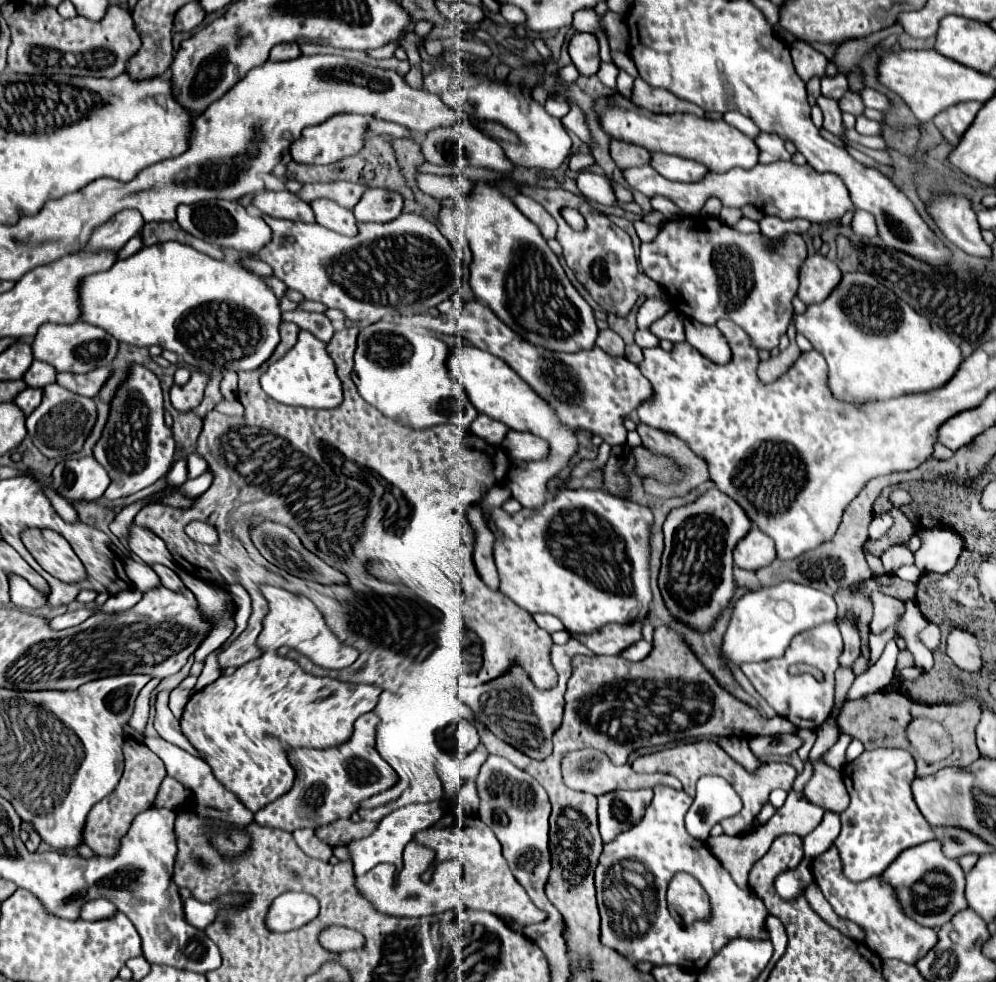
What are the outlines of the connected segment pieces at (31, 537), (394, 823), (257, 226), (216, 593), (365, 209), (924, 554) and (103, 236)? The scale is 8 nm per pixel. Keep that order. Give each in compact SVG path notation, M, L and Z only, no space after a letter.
M28 529L22 533L22 541L32 557L60 581L76 583L86 579L82 561L62 535L48 529Z
M434 801L434 803L416 803L416 805L408 805L408 807L402 807L402 809L392 811L388 817L384 817L384 819L378 823L378 827L374 829L374 833L370 833L368 837L362 837L362 839L356 839L356 841L346 843L346 847L348 847L350 853L352 853L355 875L358 876L368 873L368 871L370 871L374 865L378 865L378 863L402 861L402 851L404 851L406 843L412 841L412 837L414 837L418 831L424 831L424 829L432 827L440 817L442 817L440 801Z
M204 201L204 203L194 203L194 205L182 205L178 207L178 223L184 231L188 231L190 235L204 239L212 245L220 245L220 247L232 247L238 251L246 251L256 255L264 245L270 243L272 239L272 231L266 223L262 223L262 217L254 217L250 215L240 203L234 201Z
M178 573L180 579L184 581L184 585L194 591L198 603L200 603L200 611L212 621L212 631L210 635L204 639L204 643L200 645L200 649L194 653L195 661L204 661L206 655L210 655L214 649L218 649L234 631L234 621L228 615L228 603L230 603L230 593L218 587L212 587L208 583L204 583L202 579L198 579L196 575L184 575Z
M366 189L362 199L354 207L354 215L360 223L374 221L374 223L388 223L394 221L402 213L404 199L386 189Z
M934 527L922 531L922 547L914 553L916 567L924 573L948 573L956 567L962 547L964 541L954 529Z
M122 211L92 233L86 251L98 251L102 247L122 249L128 243L128 239L140 235L142 227L144 227L144 219L142 215L138 215L138 211Z

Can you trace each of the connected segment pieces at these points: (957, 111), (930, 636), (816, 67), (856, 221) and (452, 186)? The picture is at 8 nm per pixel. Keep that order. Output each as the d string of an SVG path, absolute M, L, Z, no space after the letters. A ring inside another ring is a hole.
M966 101L966 103L958 103L952 105L948 109L944 109L942 113L938 113L934 117L934 125L940 129L940 133L944 135L944 139L956 147L960 137L966 133L966 129L972 125L976 113L980 111L980 103L978 101Z
M930 623L930 625L920 633L920 641L931 651L938 649L940 646L940 627L934 625L934 623Z
M796 41L794 45L790 45L792 51L792 59L794 59L794 67L798 71L798 75L808 83L810 77L824 75L824 69L828 65L826 57L822 53L818 53L816 49L812 49L808 43L804 41Z
M856 211L854 219L852 219L852 229L858 235L864 237L874 237L876 235L876 223L874 223L874 215L866 213L866 211ZM872 233L872 235L870 235Z
M418 175L416 185L422 193L444 199L444 197L454 197L454 195L466 195L468 189L472 187L470 181L466 179L454 179L454 177L438 177L438 175Z

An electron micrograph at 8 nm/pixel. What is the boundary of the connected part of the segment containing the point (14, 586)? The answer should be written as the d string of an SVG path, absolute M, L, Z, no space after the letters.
M9 575L10 599L14 607L20 609L38 609L48 603L48 595L34 589L25 579L15 577L11 584L11 575Z

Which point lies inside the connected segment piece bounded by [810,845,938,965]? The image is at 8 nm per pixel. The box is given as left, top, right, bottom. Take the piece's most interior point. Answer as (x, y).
(871, 904)

